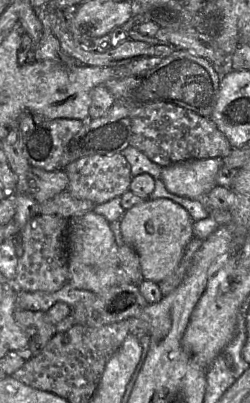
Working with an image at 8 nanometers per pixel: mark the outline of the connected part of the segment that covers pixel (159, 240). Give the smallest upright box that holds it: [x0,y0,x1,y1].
[120,198,194,283]

